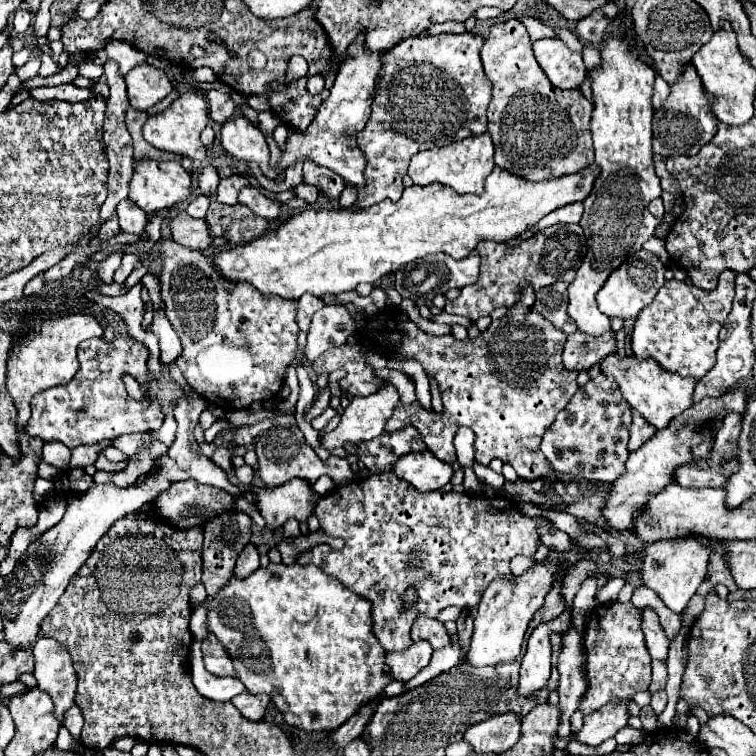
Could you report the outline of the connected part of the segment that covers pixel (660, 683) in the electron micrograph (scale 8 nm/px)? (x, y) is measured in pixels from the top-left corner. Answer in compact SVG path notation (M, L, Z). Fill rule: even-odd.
M652 659L652 681L650 681L648 691L654 693L654 691L664 689L666 687L666 679L668 679L666 663L664 661L658 661L658 659Z

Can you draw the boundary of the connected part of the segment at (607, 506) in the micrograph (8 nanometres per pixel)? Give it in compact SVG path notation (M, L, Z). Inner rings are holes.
M730 389L730 393L726 393L720 399L708 399L706 397L706 399L698 401L698 403L694 403L682 415L678 415L676 423L670 423L670 427L660 429L648 443L644 443L640 449L630 453L630 457L626 461L626 471L612 483L610 495L604 501L602 517L608 521L606 531L624 531L624 529L628 529L632 525L634 513L648 501L648 495L656 495L656 491L662 491L668 483L674 483L672 481L672 471L680 463L690 463L692 461L690 447L712 437L710 431L700 435L698 425L702 425L710 417L720 417L726 411L736 411L736 413L742 415L744 407L746 407L746 393L742 389Z

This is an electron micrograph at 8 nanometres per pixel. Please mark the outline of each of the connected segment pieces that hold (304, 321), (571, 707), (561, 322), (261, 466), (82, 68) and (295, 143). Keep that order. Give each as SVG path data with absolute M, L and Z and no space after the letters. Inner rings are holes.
M302 295L298 299L298 315L296 315L296 321L298 321L298 327L302 331L308 331L308 325L310 325L310 319L312 315L324 307L322 299L320 297L314 297L314 295Z
M574 625L566 633L562 633L562 647L558 653L558 673L560 673L560 685L558 685L558 697L560 697L560 739L568 741L572 727L570 717L578 709L580 695L584 693L584 647L582 647L582 635L576 631Z
M556 281L554 285L536 291L534 309L536 309L544 319L548 319L556 329L560 329L560 331L564 331L566 335L570 335L570 333L576 331L576 327L572 327L572 321L570 321L568 315L566 315L566 305L568 305L566 289L568 289L568 283Z
M296 425L272 427L270 431L262 433L256 439L256 455L258 455L258 475L268 487L284 485L294 477L314 483L320 475L327 475L337 486L349 484L354 479L354 473L346 458L331 455L326 461L322 461L306 443L302 431Z
M84 60L78 64L79 75L97 81L104 73L103 65L97 65L91 60Z
M356 39L352 47L348 47L348 59L344 61L344 67L340 67L336 81L330 89L330 97L318 107L316 117L308 125L306 131L296 131L288 127L288 139L282 149L282 157L278 161L278 169L288 169L296 161L312 161L320 167L326 167L334 173L338 173L344 181L352 185L364 183L364 157L360 151L356 151L356 131L368 123L370 105L374 99L374 87L380 71L380 55L368 55L364 51L364 43Z

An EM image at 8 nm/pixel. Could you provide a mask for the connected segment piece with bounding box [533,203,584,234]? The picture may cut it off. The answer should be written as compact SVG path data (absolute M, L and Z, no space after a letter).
M574 203L572 207L562 207L562 209L556 209L552 213L548 213L544 219L540 219L538 223L533 227L534 234L550 225L556 225L556 223L578 223L582 219L582 211L584 211L584 205L582 203Z

